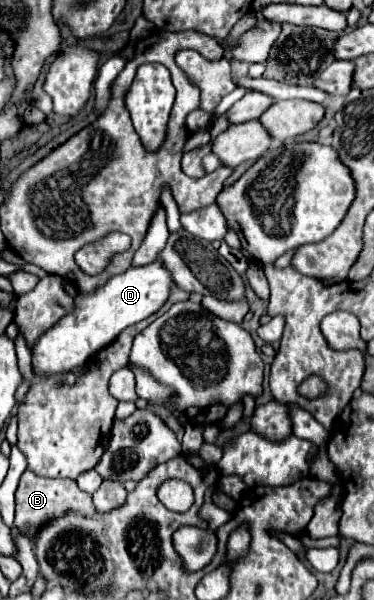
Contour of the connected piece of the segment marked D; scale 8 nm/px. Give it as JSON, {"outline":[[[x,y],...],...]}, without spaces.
{"outline":[[[152,262],[140,268],[128,268],[124,274],[110,278],[104,286],[96,288],[92,294],[80,294],[74,302],[74,312],[66,314],[56,326],[52,326],[34,346],[32,366],[38,376],[58,376],[66,374],[82,362],[90,360],[98,350],[114,342],[114,338],[128,326],[140,322],[142,318],[154,314],[168,300],[174,286],[172,274],[162,262]]]}

